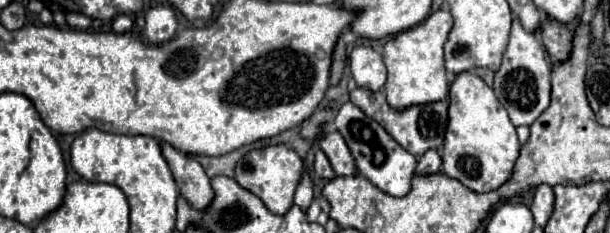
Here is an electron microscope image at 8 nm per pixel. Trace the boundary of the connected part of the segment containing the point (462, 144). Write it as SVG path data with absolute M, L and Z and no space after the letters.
M459 72L449 84L449 122L439 150L443 172L475 192L491 192L511 176L519 148L515 126L493 90L473 72Z

